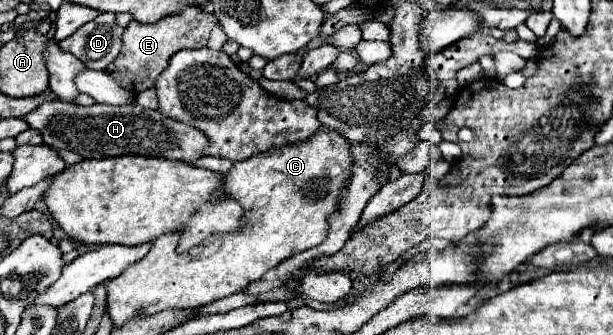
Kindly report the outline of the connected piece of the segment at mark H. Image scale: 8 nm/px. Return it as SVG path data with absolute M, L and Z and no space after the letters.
M47 101L41 103L35 111L21 117L27 125L43 135L45 145L55 149L69 149L79 153L83 159L105 159L105 157L119 157L119 155L143 155L143 157L159 157L159 159L173 159L195 163L197 159L205 157L207 137L203 131L169 119L161 115L157 109L145 109L139 105L91 105L79 107L75 103L65 101Z

